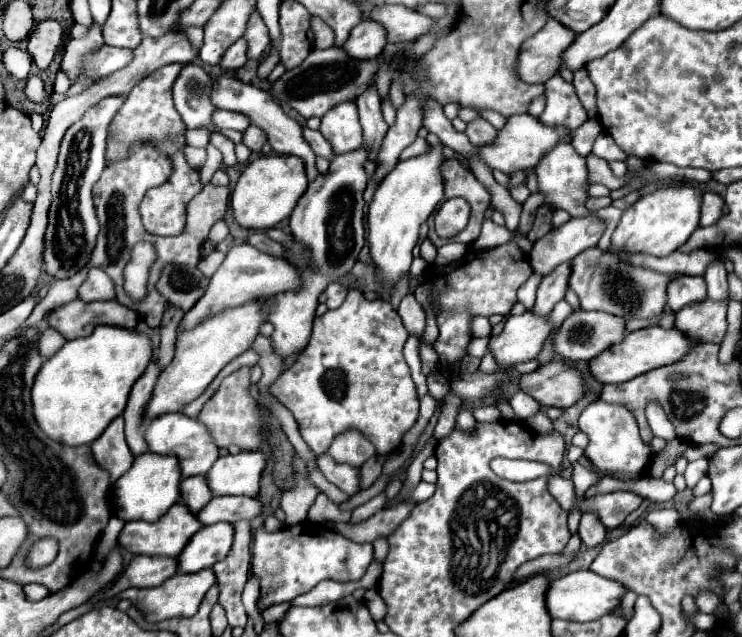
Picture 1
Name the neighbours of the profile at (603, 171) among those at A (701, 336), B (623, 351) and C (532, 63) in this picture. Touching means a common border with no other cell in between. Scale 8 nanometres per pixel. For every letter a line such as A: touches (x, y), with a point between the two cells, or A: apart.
A: apart
B: apart
C: apart

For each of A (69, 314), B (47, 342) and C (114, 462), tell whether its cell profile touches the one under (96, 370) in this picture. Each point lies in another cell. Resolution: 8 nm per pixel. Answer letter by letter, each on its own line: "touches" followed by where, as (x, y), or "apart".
A: touches (102, 324)
B: touches (56, 352)
C: touches (106, 428)

